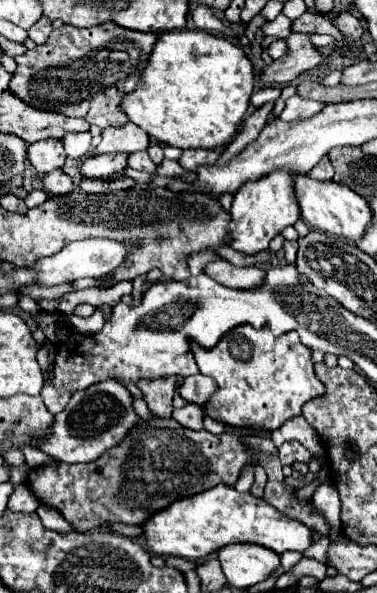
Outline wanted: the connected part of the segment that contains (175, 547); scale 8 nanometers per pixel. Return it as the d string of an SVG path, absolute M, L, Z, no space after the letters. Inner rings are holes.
M217 485L193 497L185 497L153 515L145 525L147 547L161 555L177 555L183 559L205 559L231 543L255 543L275 553L305 551L313 543L313 531L283 513L279 513L265 499L253 497L251 493L239 493L235 487Z

